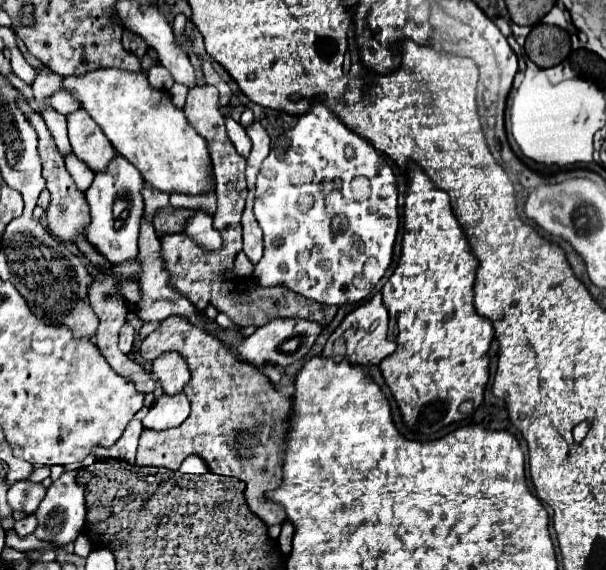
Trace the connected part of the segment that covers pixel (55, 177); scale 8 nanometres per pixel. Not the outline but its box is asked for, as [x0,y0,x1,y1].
[17,93,73,197]

